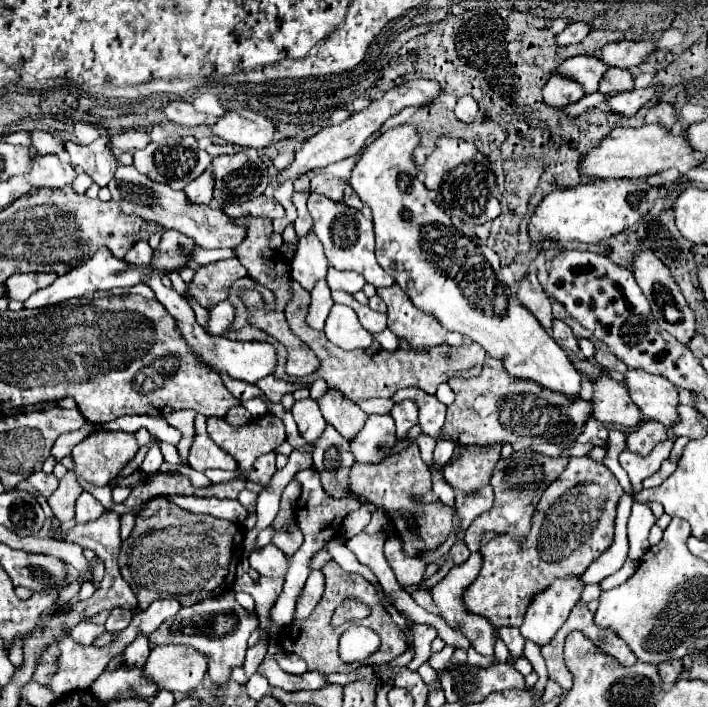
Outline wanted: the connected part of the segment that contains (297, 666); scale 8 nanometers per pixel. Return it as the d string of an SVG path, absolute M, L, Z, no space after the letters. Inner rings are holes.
M280 652L278 654L278 664L282 666L282 670L290 672L290 674L302 674L308 670L308 666L304 664L304 660L292 652Z

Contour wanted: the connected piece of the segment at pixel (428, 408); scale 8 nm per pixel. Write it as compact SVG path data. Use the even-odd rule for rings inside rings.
M402 388L394 394L394 402L400 404L404 400L412 400L418 404L418 414L420 414L420 426L424 434L432 438L440 438L442 426L444 426L444 416L446 416L446 406L436 400L436 396L430 396L418 388Z

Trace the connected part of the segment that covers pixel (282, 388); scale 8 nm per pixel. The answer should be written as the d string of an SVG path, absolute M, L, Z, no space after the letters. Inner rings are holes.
M266 378L258 382L258 388L270 398L270 402L282 402L282 398L298 388L310 388L310 384L296 384L296 382L284 382L278 378Z

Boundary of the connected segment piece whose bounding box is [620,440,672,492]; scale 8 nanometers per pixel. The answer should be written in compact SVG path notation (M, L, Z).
M666 440L666 442L660 442L650 456L638 456L630 450L624 450L620 454L620 466L628 472L636 492L642 490L642 480L652 476L654 472L658 472L660 464L670 456L670 450L672 450L672 440Z

